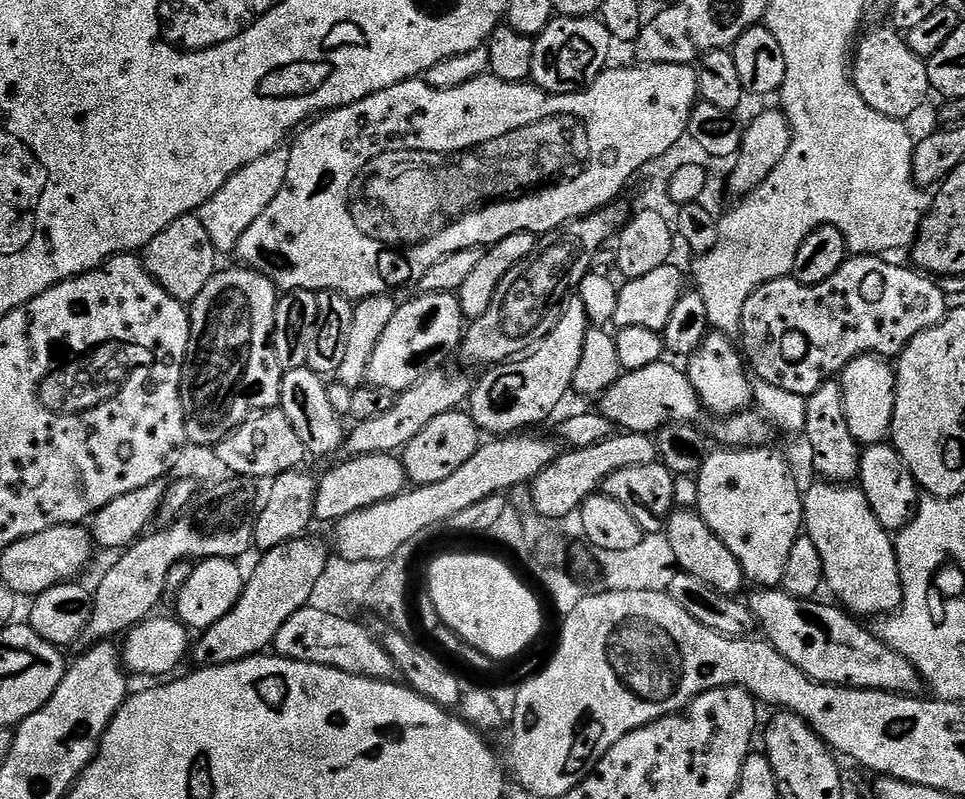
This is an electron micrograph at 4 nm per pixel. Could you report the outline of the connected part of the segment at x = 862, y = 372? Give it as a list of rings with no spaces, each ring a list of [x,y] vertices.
[[[871,354],[859,356],[844,367],[838,379],[842,386],[842,398],[846,402],[846,423],[850,425],[850,434],[854,434],[854,438],[862,446],[885,443],[892,431],[892,419],[894,418],[894,406],[896,405],[895,367],[882,356]]]

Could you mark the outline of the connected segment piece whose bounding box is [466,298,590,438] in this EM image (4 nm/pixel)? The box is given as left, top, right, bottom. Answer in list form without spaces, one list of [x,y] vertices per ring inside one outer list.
[[[578,298],[569,299],[558,326],[554,326],[554,330],[550,330],[550,334],[535,350],[515,360],[509,360],[507,364],[489,367],[485,371],[488,373],[481,380],[477,379],[473,383],[472,393],[468,395],[466,401],[467,411],[474,418],[481,433],[504,438],[509,434],[520,434],[525,430],[535,429],[532,428],[535,424],[550,419],[555,414],[556,407],[572,392],[574,370],[578,370],[578,361],[582,359],[582,342],[586,342],[589,327],[590,321],[586,314],[586,306]]]

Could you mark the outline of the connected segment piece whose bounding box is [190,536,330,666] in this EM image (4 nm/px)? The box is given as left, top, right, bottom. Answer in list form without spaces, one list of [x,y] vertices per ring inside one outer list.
[[[310,537],[294,539],[264,553],[254,574],[245,581],[243,594],[230,614],[205,629],[197,644],[195,641],[190,656],[197,660],[197,665],[238,662],[251,656],[259,656],[273,647],[278,630],[298,609],[307,605],[314,585],[330,561],[323,542]]]

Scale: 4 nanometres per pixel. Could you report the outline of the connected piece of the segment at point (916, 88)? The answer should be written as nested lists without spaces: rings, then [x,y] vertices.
[[[891,26],[876,28],[869,36],[861,35],[854,48],[854,63],[850,75],[858,94],[878,114],[886,114],[895,120],[907,121],[930,96],[928,66],[925,57],[910,50],[907,39]]]

